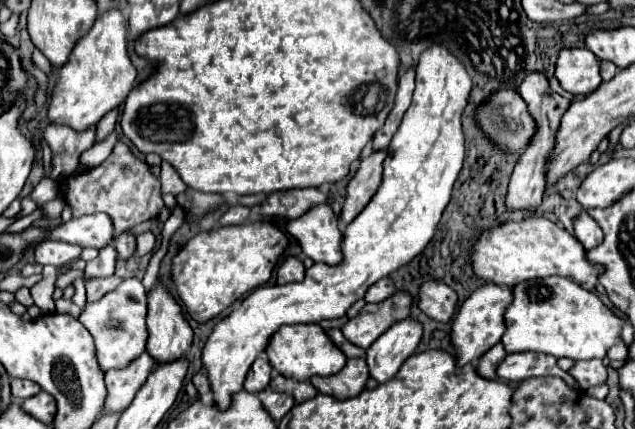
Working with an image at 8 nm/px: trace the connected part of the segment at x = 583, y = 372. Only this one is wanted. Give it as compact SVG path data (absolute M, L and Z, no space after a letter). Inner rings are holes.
M579 361L575 367L569 371L581 385L581 389L589 389L601 383L607 383L607 367L603 361Z

